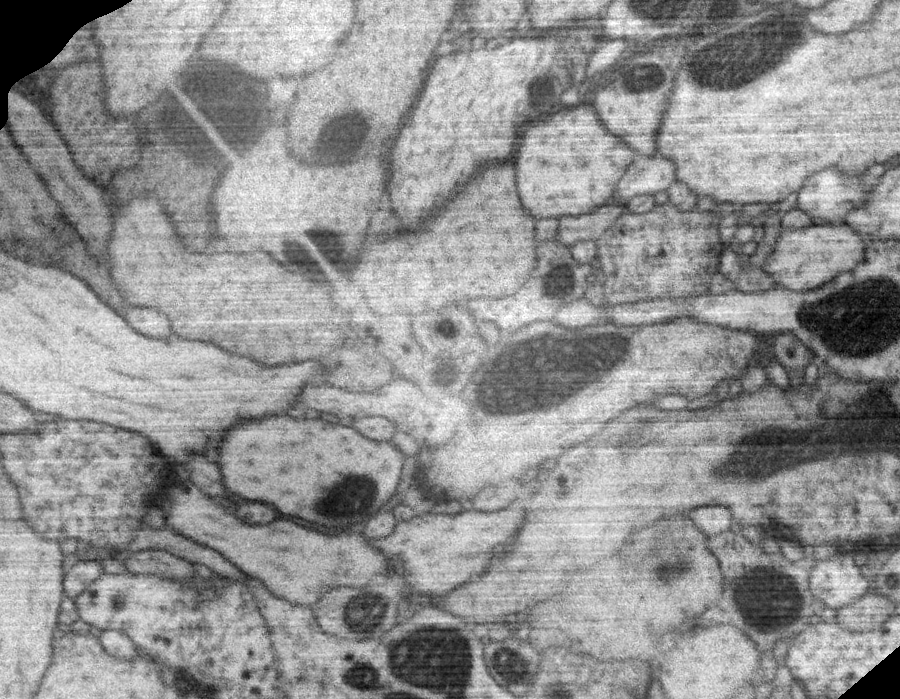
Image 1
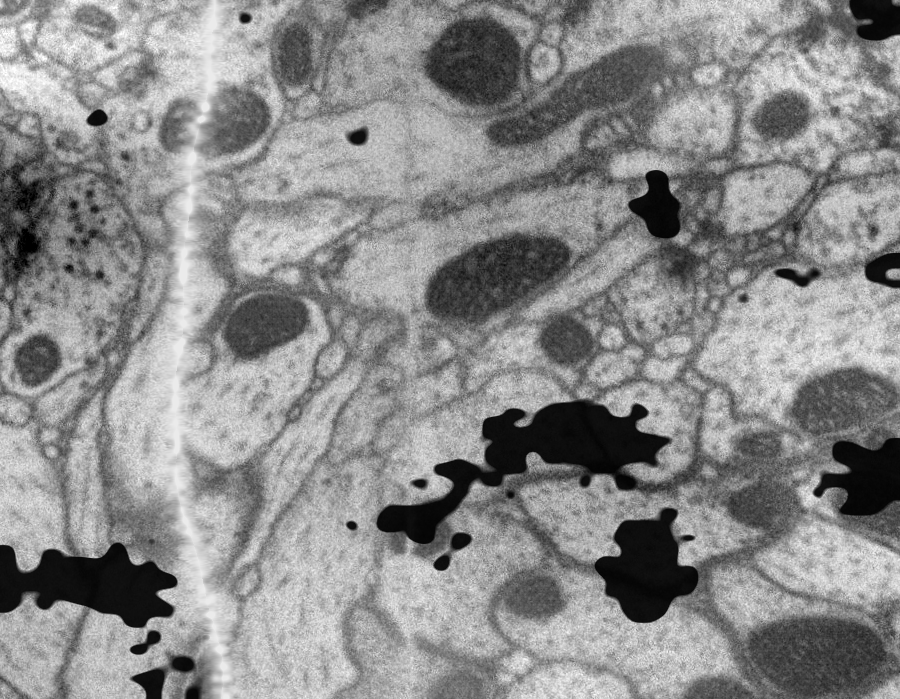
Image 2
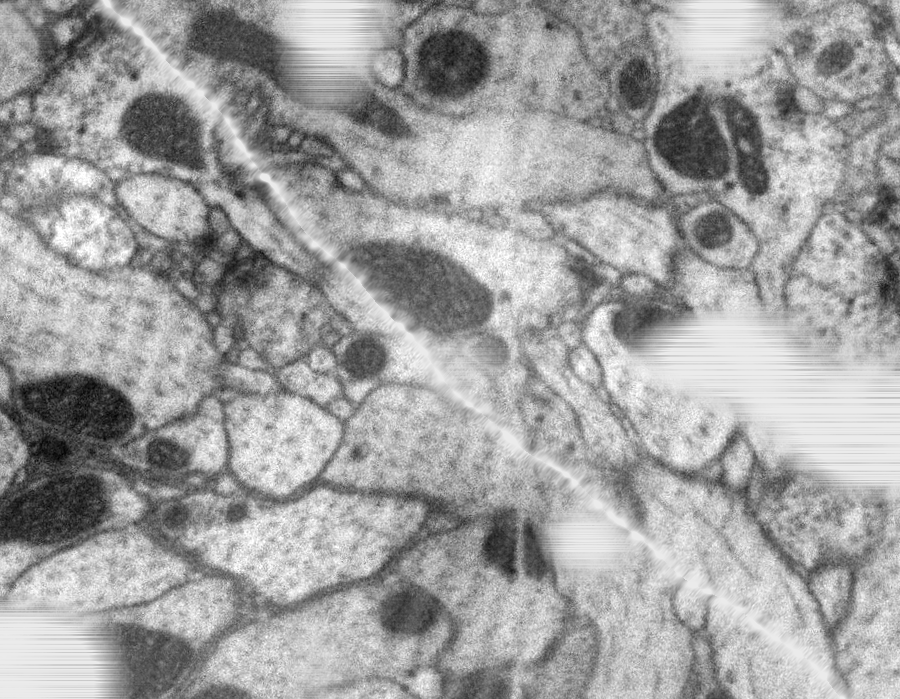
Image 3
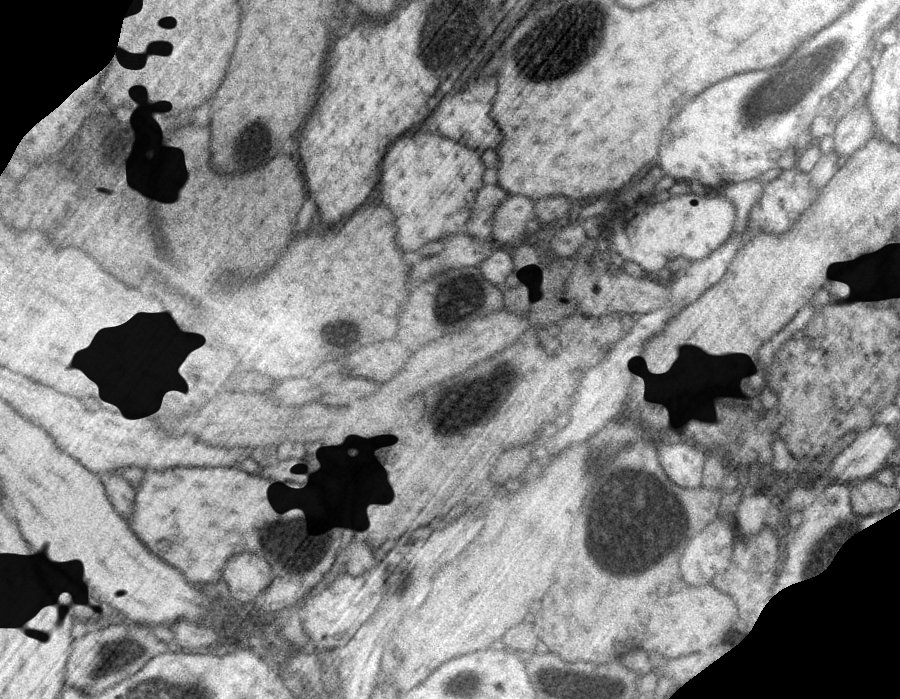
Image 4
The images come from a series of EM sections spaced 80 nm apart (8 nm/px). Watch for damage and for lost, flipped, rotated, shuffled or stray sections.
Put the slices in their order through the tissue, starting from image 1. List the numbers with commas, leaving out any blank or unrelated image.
1, 3, 2, 4

